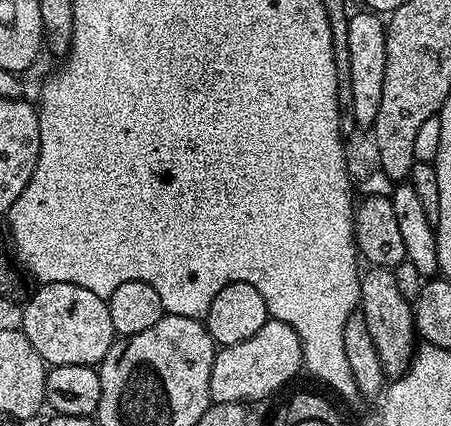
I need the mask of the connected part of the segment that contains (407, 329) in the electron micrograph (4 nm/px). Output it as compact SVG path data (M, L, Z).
M372 266L361 275L358 311L365 318L366 329L373 339L385 377L395 378L406 372L412 364L412 357L417 355L418 335L413 307L413 301L402 298L393 269Z

